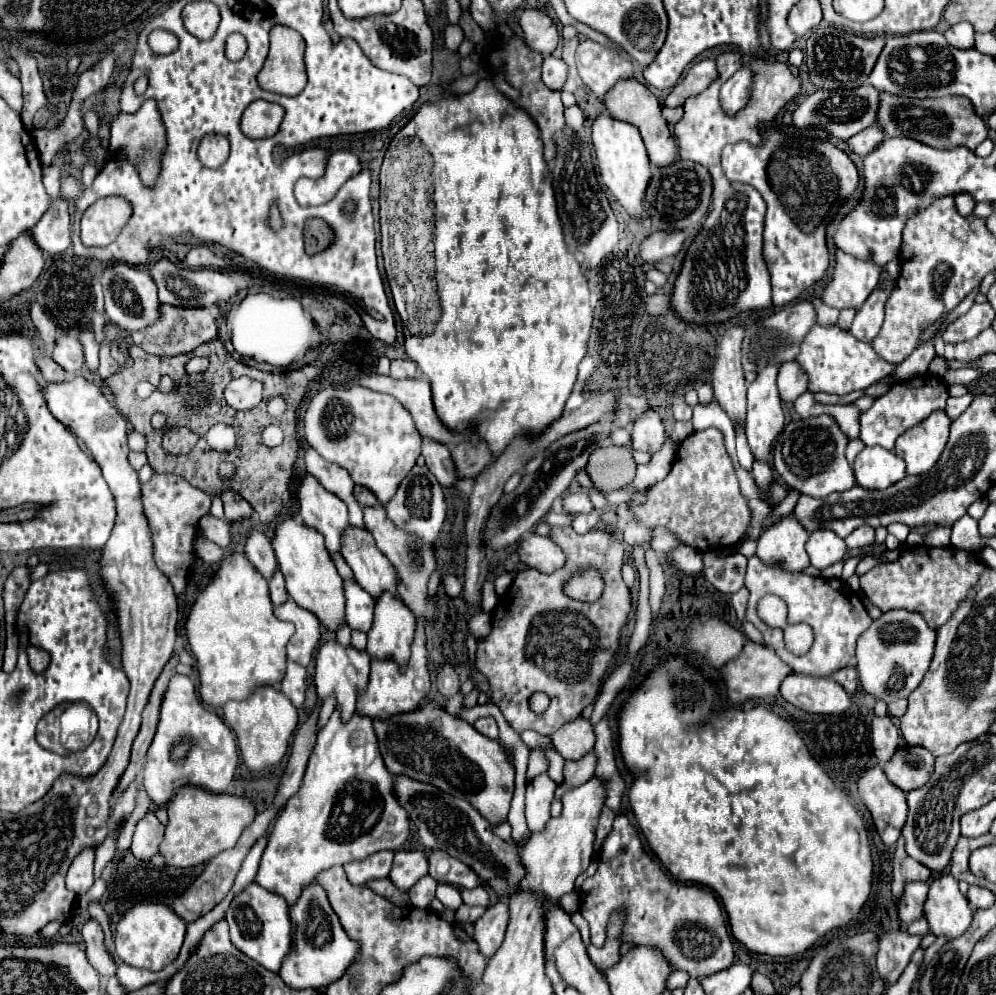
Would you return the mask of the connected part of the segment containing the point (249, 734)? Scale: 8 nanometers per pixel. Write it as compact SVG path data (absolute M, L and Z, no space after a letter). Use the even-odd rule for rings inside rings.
M263 686L255 690L243 702L227 702L223 706L223 718L227 726L233 728L243 762L251 772L261 772L265 768L271 768L285 758L289 750L289 740L299 722L297 708L289 702L289 698L285 698L283 692L271 686Z

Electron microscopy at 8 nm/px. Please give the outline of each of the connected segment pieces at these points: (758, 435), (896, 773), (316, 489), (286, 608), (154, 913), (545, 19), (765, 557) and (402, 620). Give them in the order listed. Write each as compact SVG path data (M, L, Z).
M765 366L757 370L757 378L747 388L747 422L745 422L747 440L749 440L753 456L765 462L771 460L771 446L785 426L785 416L783 416L783 408L781 408L777 384L775 384L777 370L779 370L777 366Z
M905 746L893 754L883 772L893 784L897 784L897 788L909 794L911 790L917 790L929 782L933 766L935 758L929 754L929 750L921 746Z
M307 474L299 488L299 506L303 524L325 536L325 546L329 552L339 552L341 536L351 526L345 502L327 492L317 478Z
M287 600L283 606L277 606L275 616L287 622L293 622L297 628L295 636L287 644L289 660L301 666L309 666L321 640L321 628L319 628L317 616L305 608L299 608L293 600Z
M137 904L119 920L115 928L115 954L129 966L159 972L177 960L185 940L185 926L187 924L181 922L181 918L177 918L177 914L173 914L173 910L165 904Z
M523 6L519 24L523 28L523 36L531 50L537 50L543 56L549 56L557 48L559 32L555 28L553 18L547 14L545 8Z
M785 516L761 534L757 540L757 558L769 566L781 566L791 574L803 572L809 566L805 552L807 538L807 530L801 528L795 516Z
M383 594L375 604L375 618L369 630L367 652L377 660L393 660L405 672L415 634L415 616L393 594Z

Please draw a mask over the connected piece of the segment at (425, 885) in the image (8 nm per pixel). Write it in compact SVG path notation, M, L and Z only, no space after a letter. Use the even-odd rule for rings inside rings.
M429 874L423 876L417 884L413 884L409 888L409 898L411 898L411 904L417 906L417 908L429 908L431 900L435 898L435 888L437 888L437 880L433 880Z

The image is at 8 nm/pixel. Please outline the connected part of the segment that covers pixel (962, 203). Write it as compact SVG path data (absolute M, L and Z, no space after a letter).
M957 194L955 204L957 204L959 214L963 214L963 216L969 216L973 212L973 208L975 208L975 200L973 200L971 194Z

